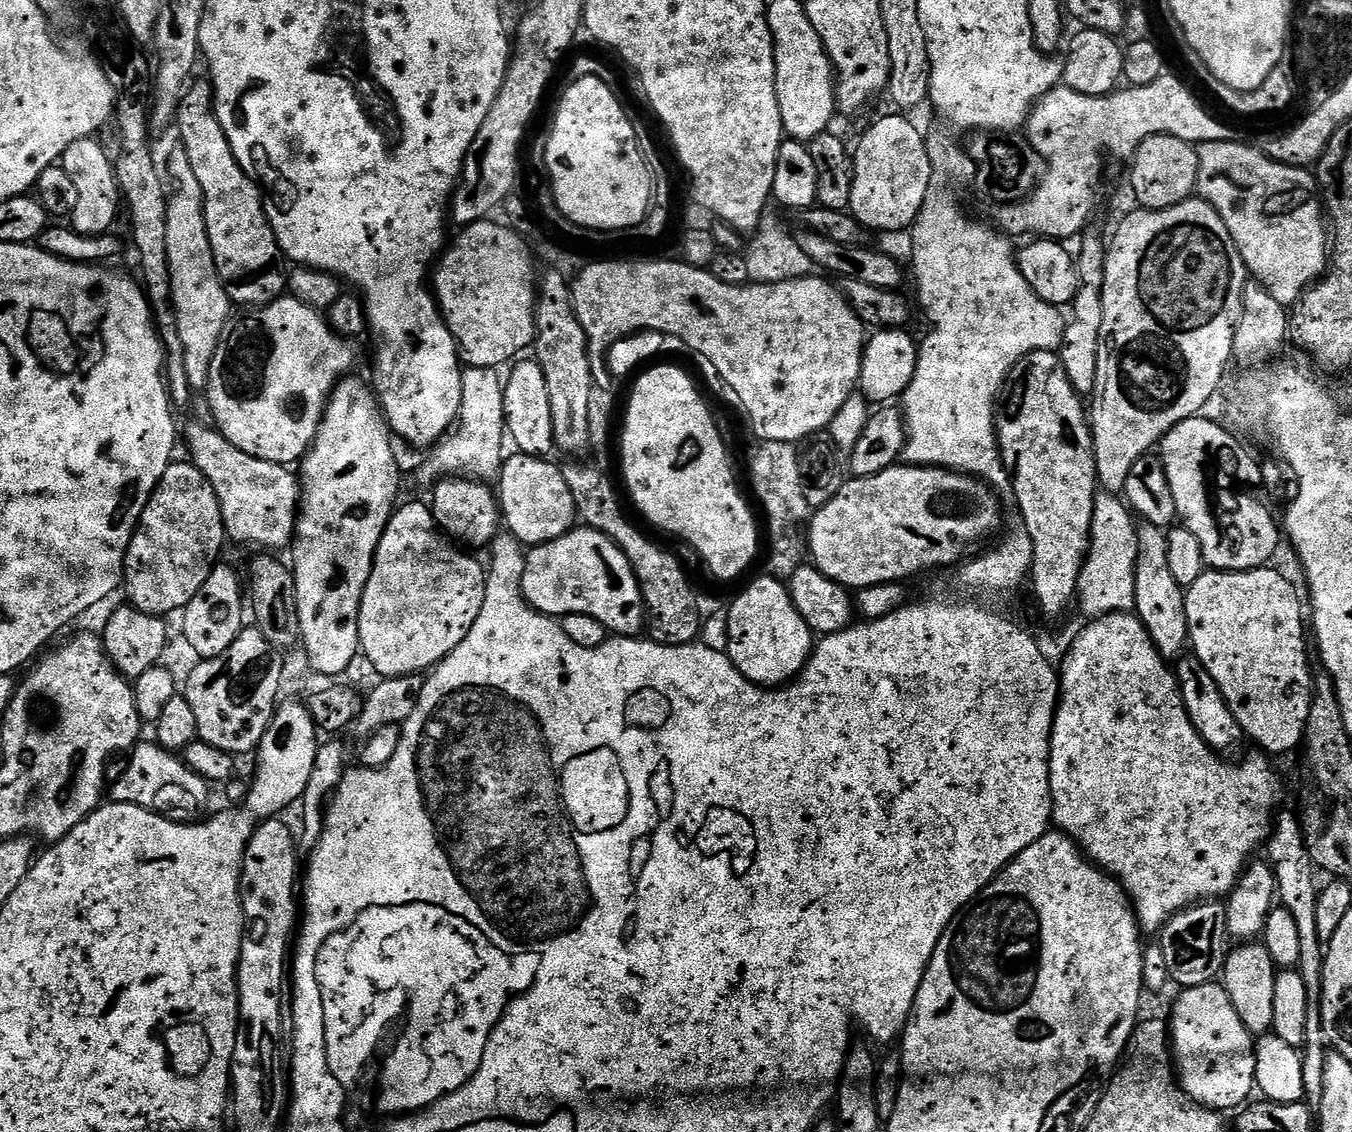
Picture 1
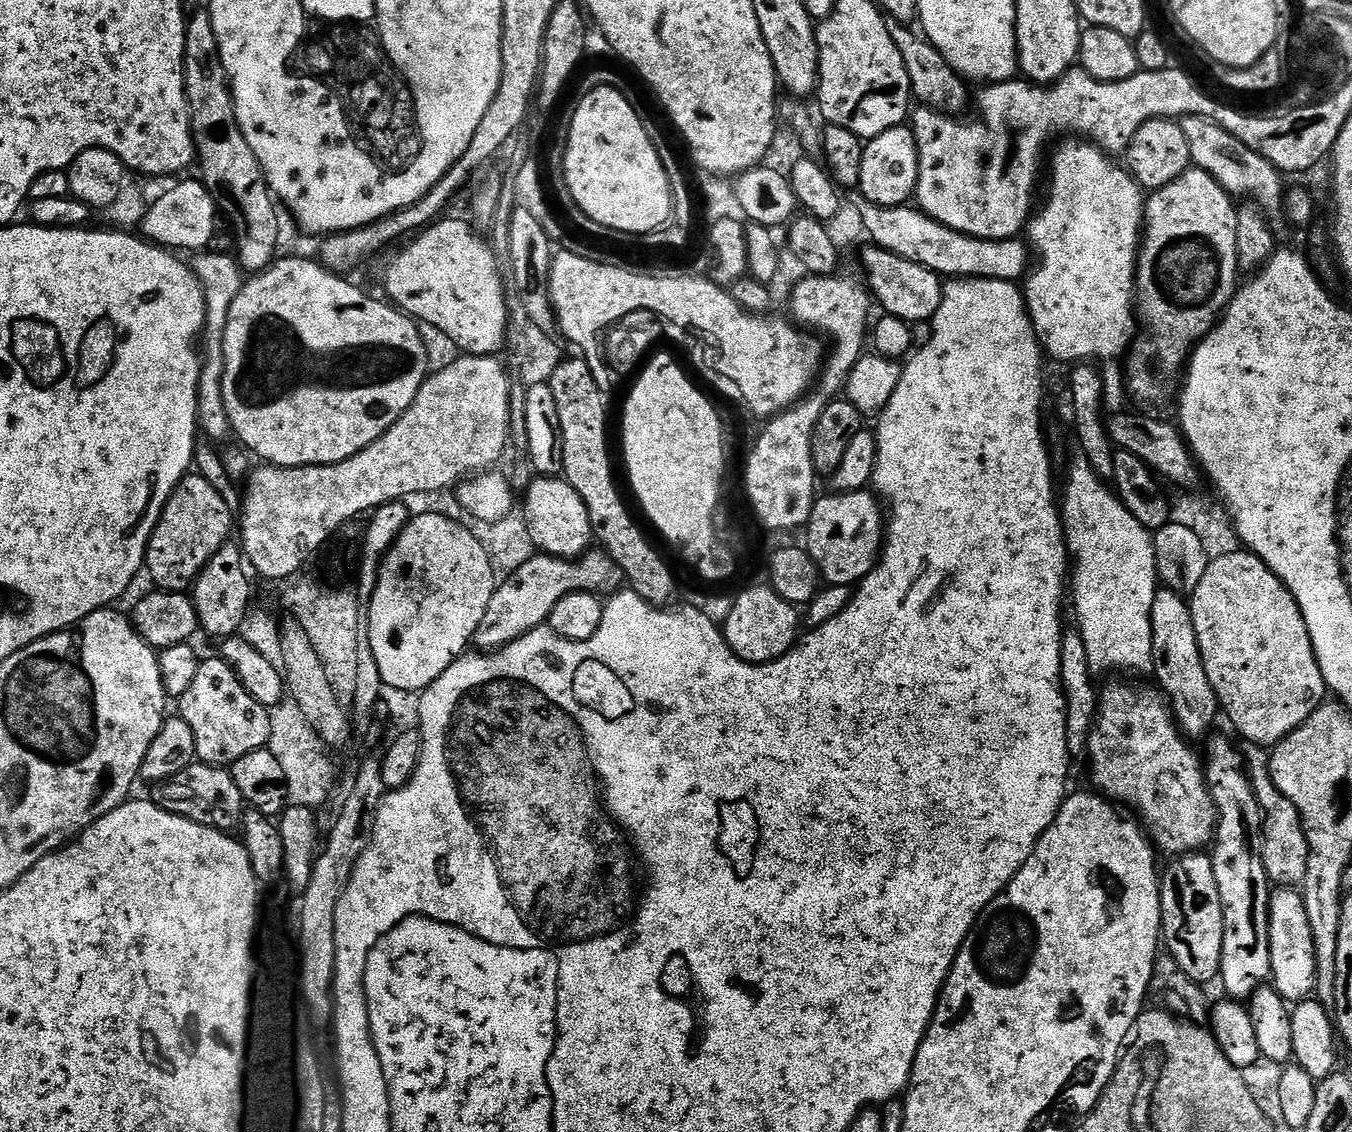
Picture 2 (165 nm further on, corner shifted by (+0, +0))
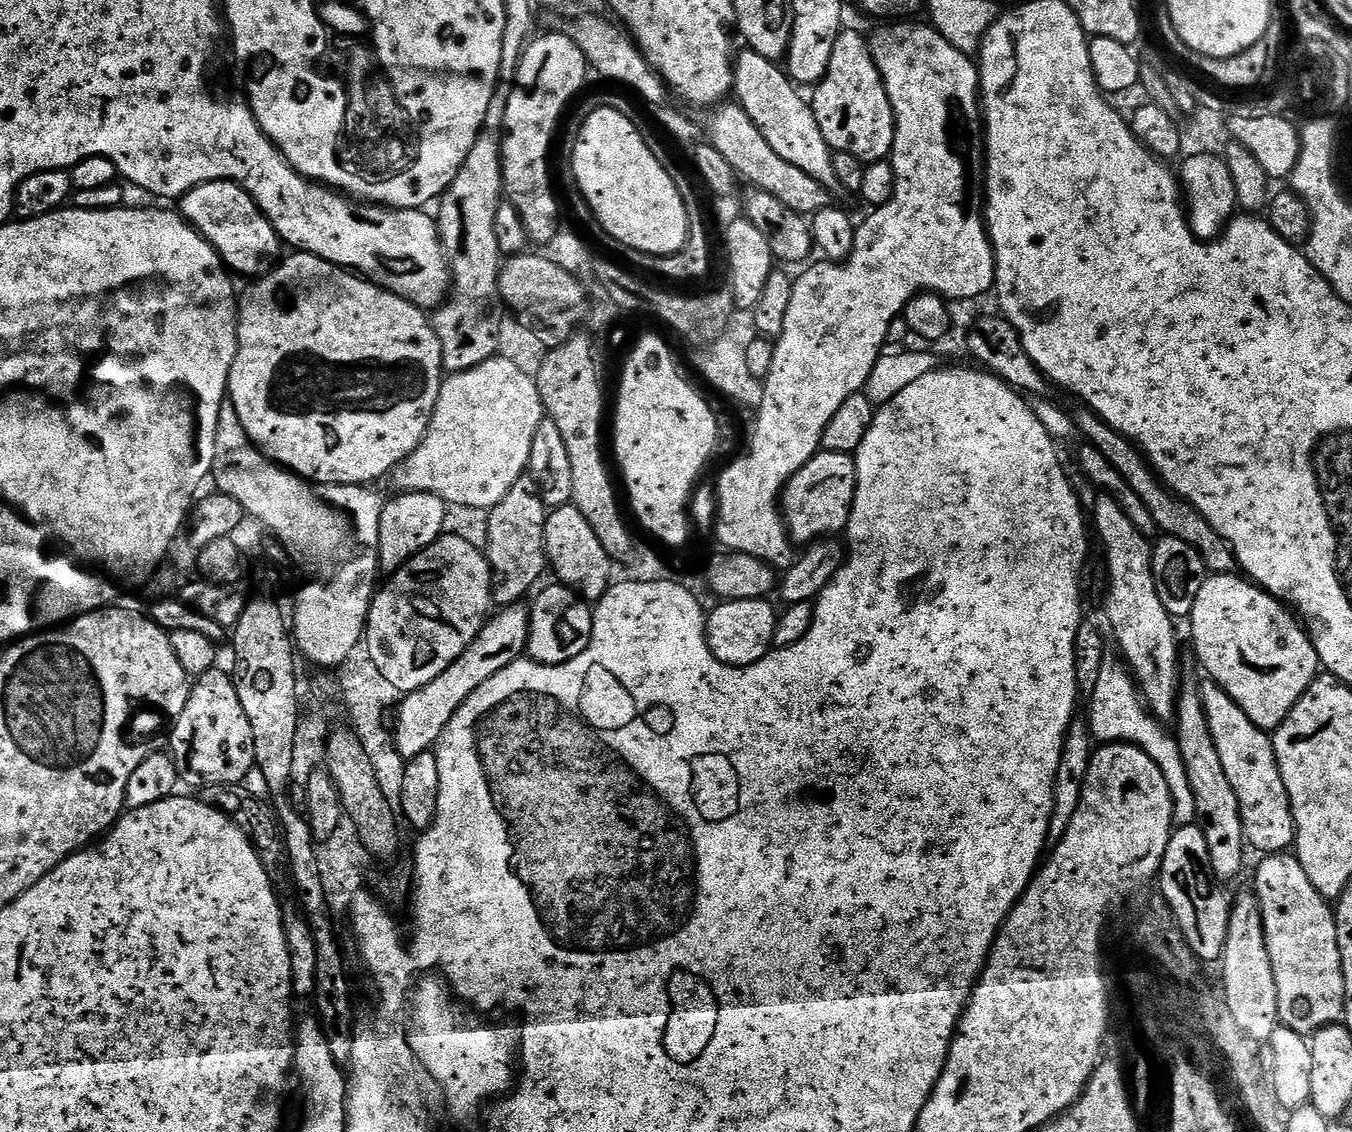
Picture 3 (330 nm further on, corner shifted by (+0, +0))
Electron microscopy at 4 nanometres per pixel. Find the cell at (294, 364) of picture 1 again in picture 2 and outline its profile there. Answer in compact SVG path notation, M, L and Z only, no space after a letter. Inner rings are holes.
M288 256L285 260L277 259L268 265L262 272L255 273L251 278L245 279L240 293L234 298L229 310L229 318L224 332L224 347L222 359L224 373L222 374L222 398L226 406L228 423L235 438L253 457L261 456L264 464L275 464L277 468L301 468L311 464L337 464L354 454L358 450L366 450L410 406L415 402L418 390L428 379L428 348L424 345L424 336L421 325L411 316L400 311L399 308L383 299L375 300L367 296L356 284L351 284L351 279L343 275L329 272L315 259L303 260L300 256Z

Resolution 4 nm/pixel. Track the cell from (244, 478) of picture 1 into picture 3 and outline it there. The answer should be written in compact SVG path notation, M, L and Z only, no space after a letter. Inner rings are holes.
M495 355L491 360L482 361L473 368L465 369L464 372L453 372L445 375L440 386L440 397L436 403L436 409L432 411L432 416L428 420L428 433L422 438L422 442L417 448L395 469L394 477L396 476L397 489L423 490L425 492L438 491L441 492L449 505L464 504L469 510L475 510L475 508L491 510L498 502L502 502L510 488L518 482L520 476L529 471L528 463L534 450L534 436L538 434L538 426L545 418L544 396L540 392L537 378L526 374L521 367L516 366L514 362L502 356Z

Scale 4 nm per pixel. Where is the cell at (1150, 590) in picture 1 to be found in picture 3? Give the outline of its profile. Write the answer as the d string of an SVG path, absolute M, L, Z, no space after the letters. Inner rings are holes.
M1185 691L1181 695L1176 705L1174 718L1174 725L1176 724L1177 728L1174 735L1180 745L1186 774L1190 778L1190 786L1196 795L1196 815L1206 834L1212 875L1220 882L1236 880L1244 868L1244 848L1246 849L1242 814L1238 806L1238 794L1234 794L1230 786L1230 778L1226 778L1226 770L1222 770L1222 758L1218 758L1218 750L1210 734L1204 702L1199 691Z

